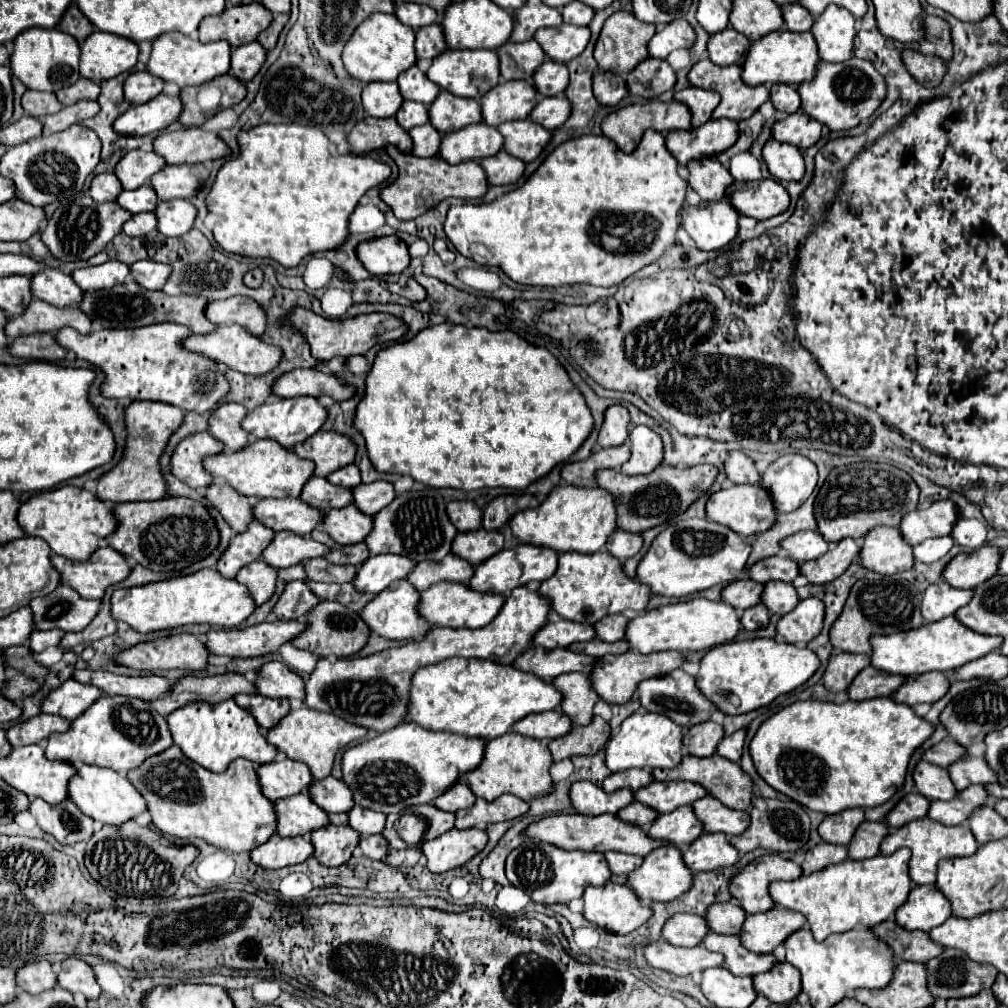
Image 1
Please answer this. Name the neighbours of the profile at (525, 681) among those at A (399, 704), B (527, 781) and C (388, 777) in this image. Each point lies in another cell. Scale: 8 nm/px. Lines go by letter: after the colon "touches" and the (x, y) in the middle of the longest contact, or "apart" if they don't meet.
A: touches (443, 660)
B: touches (499, 736)
C: touches (444, 730)

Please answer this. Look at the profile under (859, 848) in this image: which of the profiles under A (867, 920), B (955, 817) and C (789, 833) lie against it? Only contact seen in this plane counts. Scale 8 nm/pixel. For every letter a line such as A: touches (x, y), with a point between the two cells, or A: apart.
A: touches (865, 858)
B: apart
C: apart

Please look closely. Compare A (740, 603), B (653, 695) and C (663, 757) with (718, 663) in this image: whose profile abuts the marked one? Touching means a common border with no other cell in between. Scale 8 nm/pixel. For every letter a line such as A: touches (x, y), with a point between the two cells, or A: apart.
A: apart
B: touches (704, 694)
C: apart

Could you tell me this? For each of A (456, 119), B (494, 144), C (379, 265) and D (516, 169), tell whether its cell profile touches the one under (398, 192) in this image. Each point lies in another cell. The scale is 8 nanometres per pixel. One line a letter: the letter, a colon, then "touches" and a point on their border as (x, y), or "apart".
A: apart
B: touches (457, 162)
C: apart
D: touches (484, 173)

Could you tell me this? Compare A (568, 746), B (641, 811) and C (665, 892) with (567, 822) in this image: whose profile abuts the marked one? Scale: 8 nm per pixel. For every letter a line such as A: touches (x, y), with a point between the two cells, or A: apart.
A: apart
B: touches (630, 822)
C: touches (656, 848)

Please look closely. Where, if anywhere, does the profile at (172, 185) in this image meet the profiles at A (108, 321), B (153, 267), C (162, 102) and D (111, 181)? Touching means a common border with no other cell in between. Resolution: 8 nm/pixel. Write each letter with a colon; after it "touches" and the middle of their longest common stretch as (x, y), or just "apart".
A: apart
B: apart
C: apart
D: apart

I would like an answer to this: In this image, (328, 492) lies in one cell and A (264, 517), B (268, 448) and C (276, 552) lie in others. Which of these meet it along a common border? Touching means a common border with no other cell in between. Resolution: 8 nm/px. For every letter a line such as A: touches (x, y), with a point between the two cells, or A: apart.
A: touches (310, 504)
B: touches (305, 484)
C: apart

